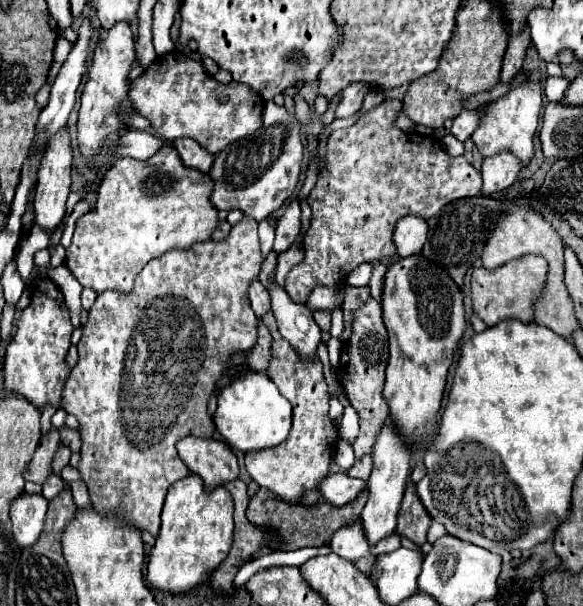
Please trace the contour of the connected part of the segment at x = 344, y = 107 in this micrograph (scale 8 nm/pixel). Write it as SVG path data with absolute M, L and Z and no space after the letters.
M353 83L353 85L349 85L343 91L343 99L337 105L335 117L351 117L351 115L355 115L361 109L361 105L363 105L363 97L367 93L371 93L371 91L375 91L375 87L365 87L365 83Z

